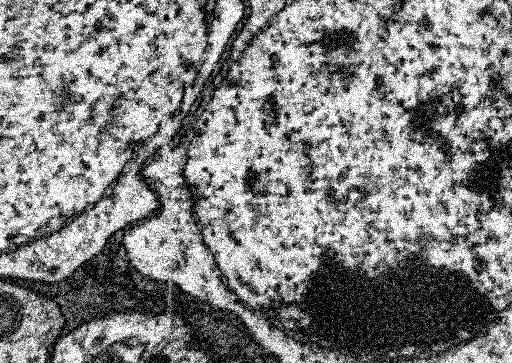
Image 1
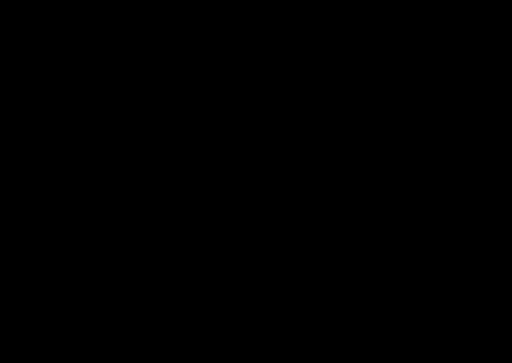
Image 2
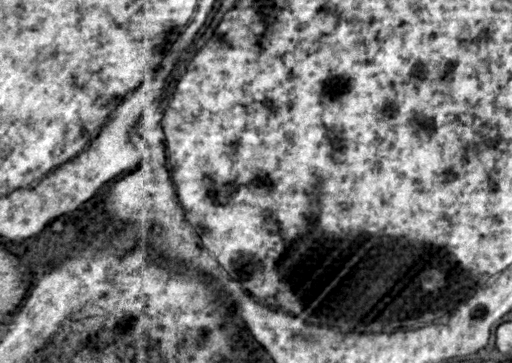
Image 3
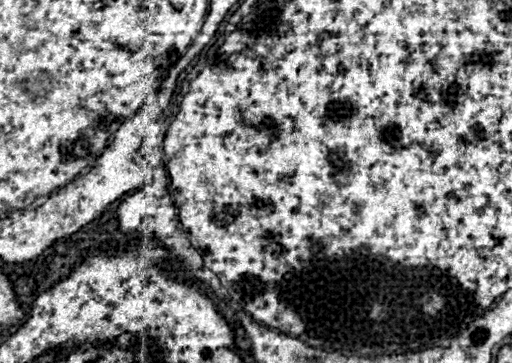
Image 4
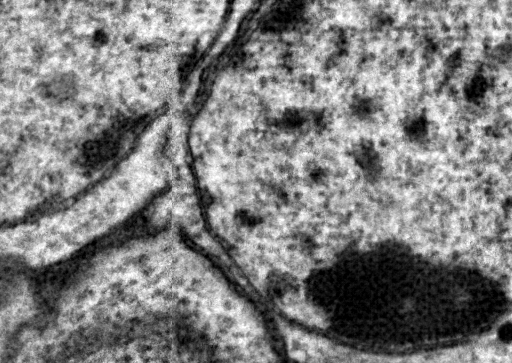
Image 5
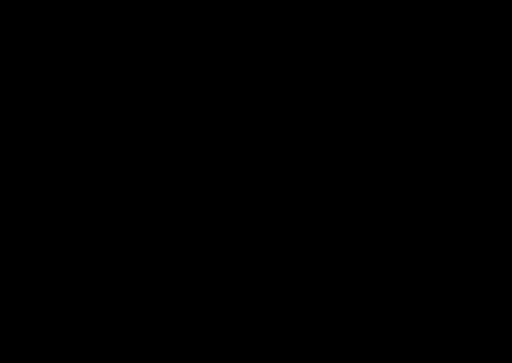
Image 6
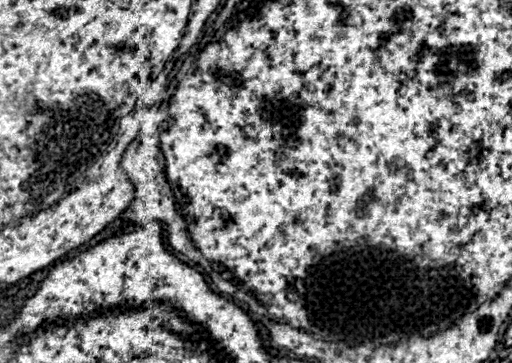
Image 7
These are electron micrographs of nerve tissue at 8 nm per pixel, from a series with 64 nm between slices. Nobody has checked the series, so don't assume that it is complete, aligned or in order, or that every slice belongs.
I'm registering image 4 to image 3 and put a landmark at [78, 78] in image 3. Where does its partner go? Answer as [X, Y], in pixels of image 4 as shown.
[80, 99]

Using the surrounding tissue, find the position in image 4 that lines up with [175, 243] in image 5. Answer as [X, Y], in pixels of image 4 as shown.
[147, 243]

